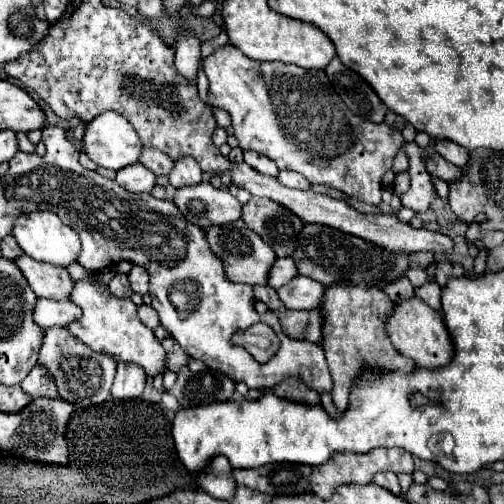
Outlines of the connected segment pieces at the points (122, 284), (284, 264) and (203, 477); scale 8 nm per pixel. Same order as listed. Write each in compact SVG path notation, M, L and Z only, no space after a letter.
M116 274L112 280L110 280L110 292L114 294L114 296L118 296L118 298L128 298L130 294L132 294L132 288L130 288L130 284L128 284L128 278L126 278L126 274Z
M276 258L276 262L272 264L272 268L268 272L268 286L280 288L280 286L288 284L288 280L292 280L296 274L298 272L296 272L292 258Z
M214 456L208 466L196 474L196 484L214 498L230 500L234 496L236 482L232 480L232 466L224 456Z

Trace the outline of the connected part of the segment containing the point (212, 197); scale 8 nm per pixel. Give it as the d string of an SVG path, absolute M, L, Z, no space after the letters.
M210 182L176 188L172 202L188 222L200 226L202 230L212 224L234 222L242 212L242 204L228 190L214 188Z

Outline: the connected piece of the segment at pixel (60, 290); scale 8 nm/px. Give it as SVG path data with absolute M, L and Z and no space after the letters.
M20 254L18 258L14 258L14 264L20 268L20 272L24 274L24 278L28 280L30 288L38 298L52 298L52 300L68 298L74 280L66 272L66 268L38 262L28 254Z

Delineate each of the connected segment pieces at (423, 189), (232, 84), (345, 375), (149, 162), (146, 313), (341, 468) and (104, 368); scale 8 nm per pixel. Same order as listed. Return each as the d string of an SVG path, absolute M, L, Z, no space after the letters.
M414 142L412 144L404 144L402 146L406 150L406 154L410 156L410 190L406 194L402 194L402 206L404 208L412 208L416 214L424 212L430 208L430 202L436 196L436 190L432 186L430 174L424 168L424 160L422 160L422 152L434 152L434 146L426 146L420 148Z
M222 46L204 60L204 72L210 82L208 102L212 108L220 108L230 114L234 136L238 138L242 150L264 154L274 160L280 170L300 172L308 176L312 184L326 184L372 206L380 202L382 176L392 168L392 160L404 144L404 138L400 130L384 122L376 124L354 116L342 98L332 90L324 70L304 70L284 62L256 62L234 46Z
M352 282L332 284L324 290L320 310L324 316L322 320L324 332L320 346L324 348L326 354L328 370L334 384L330 394L338 412L346 408L352 380L362 366L404 372L412 372L416 368L416 364L410 358L402 356L388 340L388 334L384 330L384 318L392 310L392 300L378 284L352 284Z
M142 148L142 154L140 154L140 164L144 164L148 170L152 170L156 176L160 174L168 174L172 170L172 164L174 160L168 158L162 150L158 148Z
M142 304L142 306L138 306L138 318L142 320L142 324L146 324L148 328L156 328L160 322L158 322L158 316L156 316L156 310L152 308L152 306L146 306L146 304Z
M378 448L378 450L372 450L372 452L366 452L366 454L352 454L352 452L338 452L334 454L328 462L320 464L320 466L314 466L312 468L312 476L308 478L310 480L310 490L320 496L320 498L328 498L332 496L334 488L338 488L340 484L350 484L350 482L358 482L358 484L370 484L374 474L382 472L382 470L392 470L392 472L406 472L406 474L412 474L414 470L414 458L410 452L406 452L404 448L398 448L398 458L390 456L390 452L386 448Z
M52 326L44 330L42 346L38 350L38 366L44 366L48 374L56 380L58 398L78 408L102 404L110 396L110 386L116 374L116 360L112 360L108 354L94 352L62 326Z

